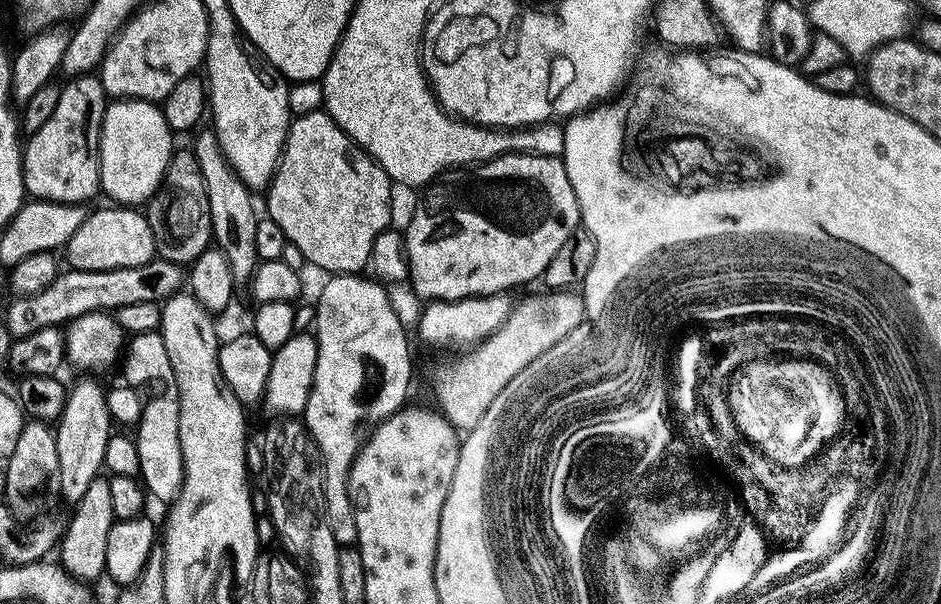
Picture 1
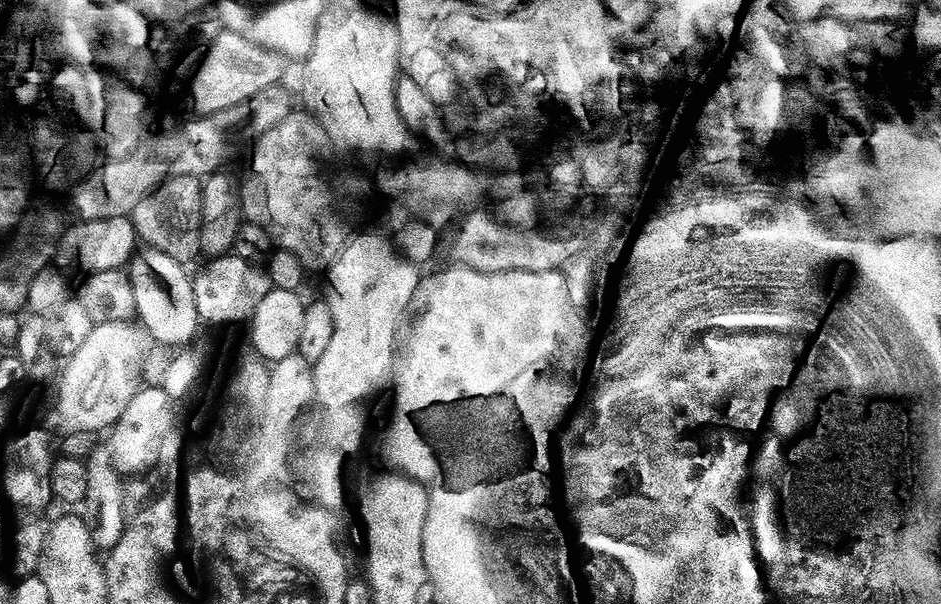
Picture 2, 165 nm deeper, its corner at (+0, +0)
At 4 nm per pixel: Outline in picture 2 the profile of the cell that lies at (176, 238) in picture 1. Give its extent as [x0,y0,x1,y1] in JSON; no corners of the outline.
[131,176,202,266]

